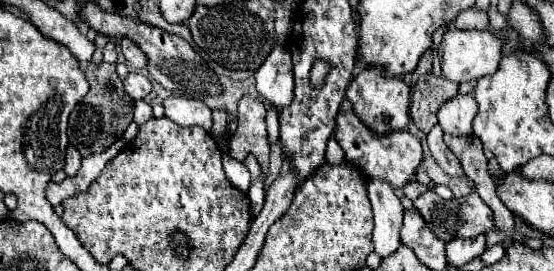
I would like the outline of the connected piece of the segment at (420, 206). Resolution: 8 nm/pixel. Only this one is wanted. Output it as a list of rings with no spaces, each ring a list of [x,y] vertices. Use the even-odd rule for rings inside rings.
[[[431,189],[423,195],[419,195],[413,201],[415,209],[423,215],[423,219],[427,221],[429,229],[443,241],[451,241],[457,237],[475,237],[475,235],[487,235],[489,231],[497,229],[495,219],[493,219],[493,211],[487,207],[487,203],[477,195],[471,193],[469,197],[461,197],[461,199],[451,199],[451,201],[443,201],[439,195],[435,195]]]

